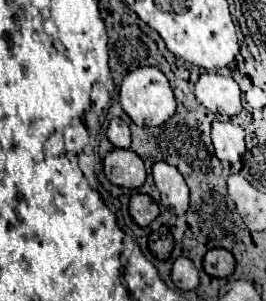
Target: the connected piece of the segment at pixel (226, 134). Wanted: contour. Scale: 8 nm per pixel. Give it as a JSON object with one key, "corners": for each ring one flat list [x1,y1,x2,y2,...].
{"corners":[[213,121,211,139,219,161,235,163,245,153,245,131,231,121]]}

